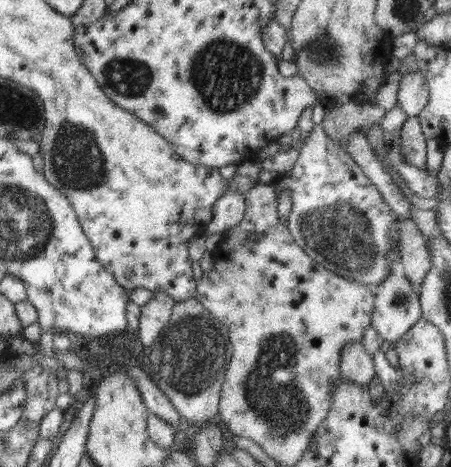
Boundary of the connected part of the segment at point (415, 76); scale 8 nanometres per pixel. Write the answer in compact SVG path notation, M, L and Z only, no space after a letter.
M423 72L406 73L400 80L397 101L408 117L418 116L429 99L428 85Z

